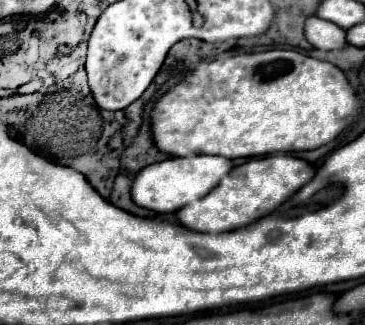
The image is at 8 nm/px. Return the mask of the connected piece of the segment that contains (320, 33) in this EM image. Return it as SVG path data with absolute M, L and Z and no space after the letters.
M309 17L305 21L305 39L315 47L323 51L331 49L341 49L345 41L345 31L337 27L331 21L323 21L319 17Z

